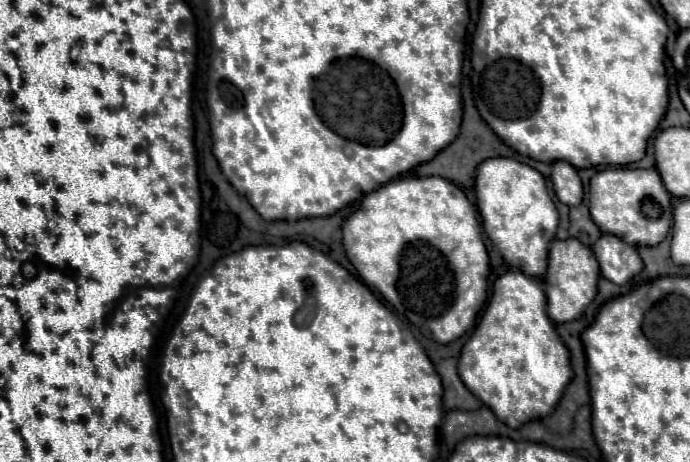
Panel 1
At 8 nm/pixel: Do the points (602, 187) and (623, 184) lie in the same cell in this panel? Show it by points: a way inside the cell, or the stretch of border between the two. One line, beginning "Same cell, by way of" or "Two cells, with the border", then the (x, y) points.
Same cell, by way of (613, 187)

